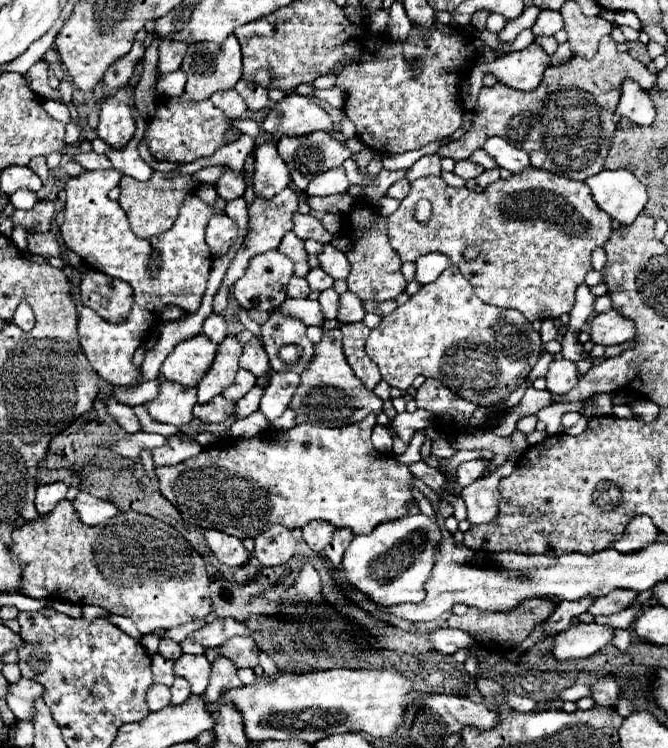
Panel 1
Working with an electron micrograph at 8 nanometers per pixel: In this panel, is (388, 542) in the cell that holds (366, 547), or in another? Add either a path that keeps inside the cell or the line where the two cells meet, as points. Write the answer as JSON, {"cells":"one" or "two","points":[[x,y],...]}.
{"cells":"one","points":[[379,537]]}

